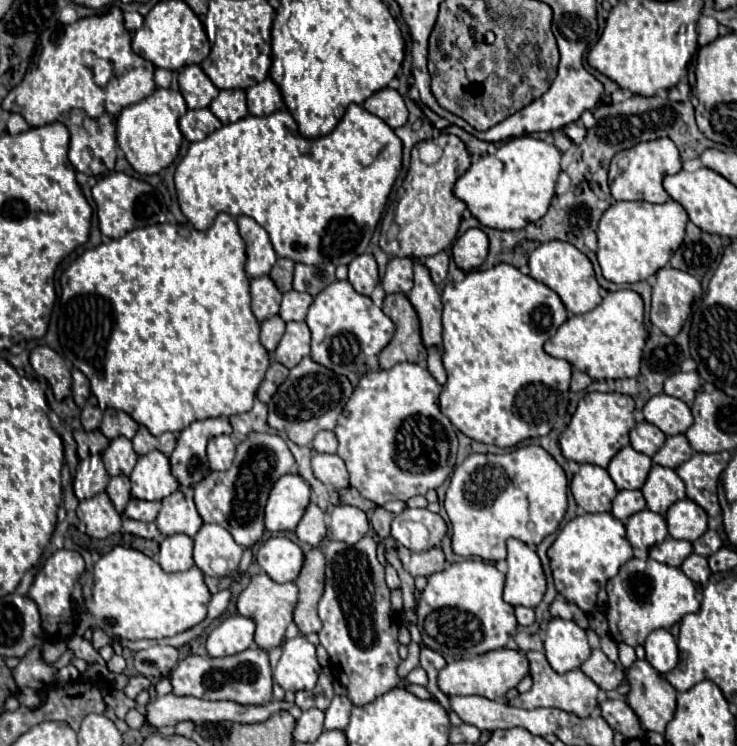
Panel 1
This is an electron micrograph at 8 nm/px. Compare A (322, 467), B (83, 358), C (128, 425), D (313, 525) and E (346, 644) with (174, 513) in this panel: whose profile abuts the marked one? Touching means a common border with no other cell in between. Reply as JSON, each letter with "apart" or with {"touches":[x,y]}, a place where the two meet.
{"A":"apart","B":"apart","C":"apart","D":"apart","E":"apart"}

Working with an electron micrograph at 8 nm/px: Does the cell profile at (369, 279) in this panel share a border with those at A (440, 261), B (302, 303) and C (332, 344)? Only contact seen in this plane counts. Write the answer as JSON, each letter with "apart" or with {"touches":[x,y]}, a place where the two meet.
{"A":"apart","B":"apart","C":{"touches":[356,290]}}

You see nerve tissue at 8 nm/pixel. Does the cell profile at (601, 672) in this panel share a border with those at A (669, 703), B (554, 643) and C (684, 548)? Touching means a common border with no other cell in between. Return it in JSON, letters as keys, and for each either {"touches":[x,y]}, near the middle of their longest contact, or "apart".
{"A":{"touches":[623,675]},"B":{"touches":[585,659]},"C":"apart"}

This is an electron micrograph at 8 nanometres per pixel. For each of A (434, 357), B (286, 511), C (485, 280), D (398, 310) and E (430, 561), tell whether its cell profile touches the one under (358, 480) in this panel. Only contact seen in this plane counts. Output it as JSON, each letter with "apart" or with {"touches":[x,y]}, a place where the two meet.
{"A":{"touches":[433,376]},"B":"apart","C":{"touches":[443,413]},"D":{"touches":[399,363]},"E":"apart"}

